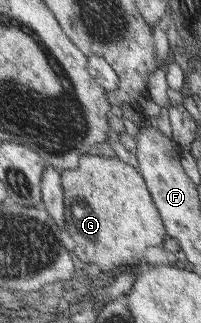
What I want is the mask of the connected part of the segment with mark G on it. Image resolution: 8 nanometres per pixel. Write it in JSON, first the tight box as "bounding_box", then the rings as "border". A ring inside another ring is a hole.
{"bounding_box":[60,152,163,272],"border":[[[89,152],[79,160],[79,167],[60,171],[63,194],[64,231],[74,242],[78,259],[92,262],[99,271],[110,272],[118,266],[140,264],[144,250],[162,245],[163,220],[138,172],[124,162]]]}

